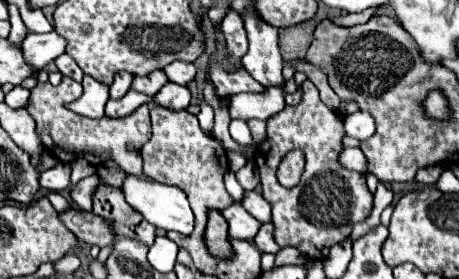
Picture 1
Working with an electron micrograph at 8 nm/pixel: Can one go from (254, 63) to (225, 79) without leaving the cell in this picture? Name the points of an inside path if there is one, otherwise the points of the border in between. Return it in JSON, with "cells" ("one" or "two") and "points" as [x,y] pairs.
{"cells":"two","points":[[241,66],[243,66],[252,75],[252,78],[254,80],[257,80],[260,84],[263,84],[264,88]]}

